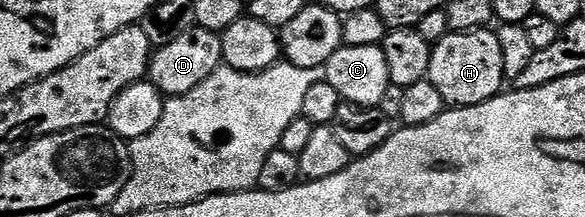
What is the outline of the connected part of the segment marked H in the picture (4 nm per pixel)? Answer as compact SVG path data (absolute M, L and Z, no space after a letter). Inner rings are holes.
M489 28L458 34L450 32L433 46L427 81L435 84L439 96L453 108L483 104L502 93L504 86L501 85L506 85L507 79L503 72L503 48L499 48L496 33Z

